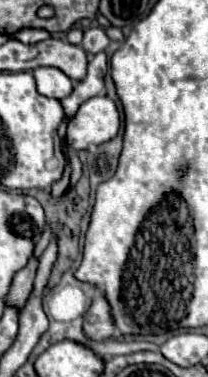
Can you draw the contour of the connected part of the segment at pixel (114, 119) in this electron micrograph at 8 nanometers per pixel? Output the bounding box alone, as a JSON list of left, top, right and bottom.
[66,96,120,150]

